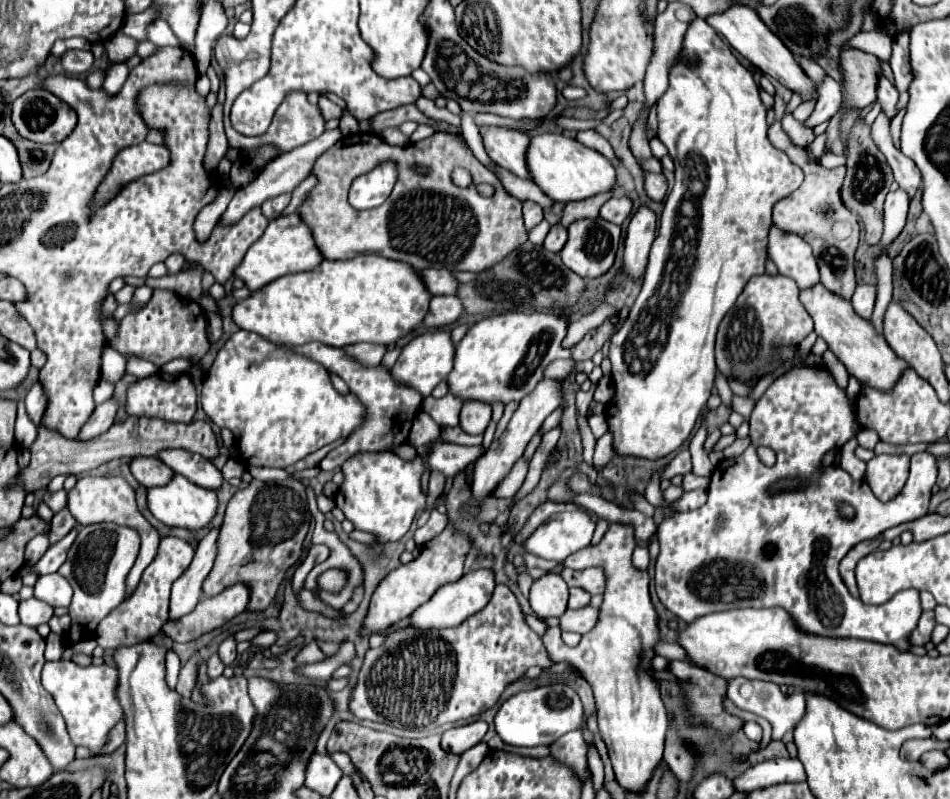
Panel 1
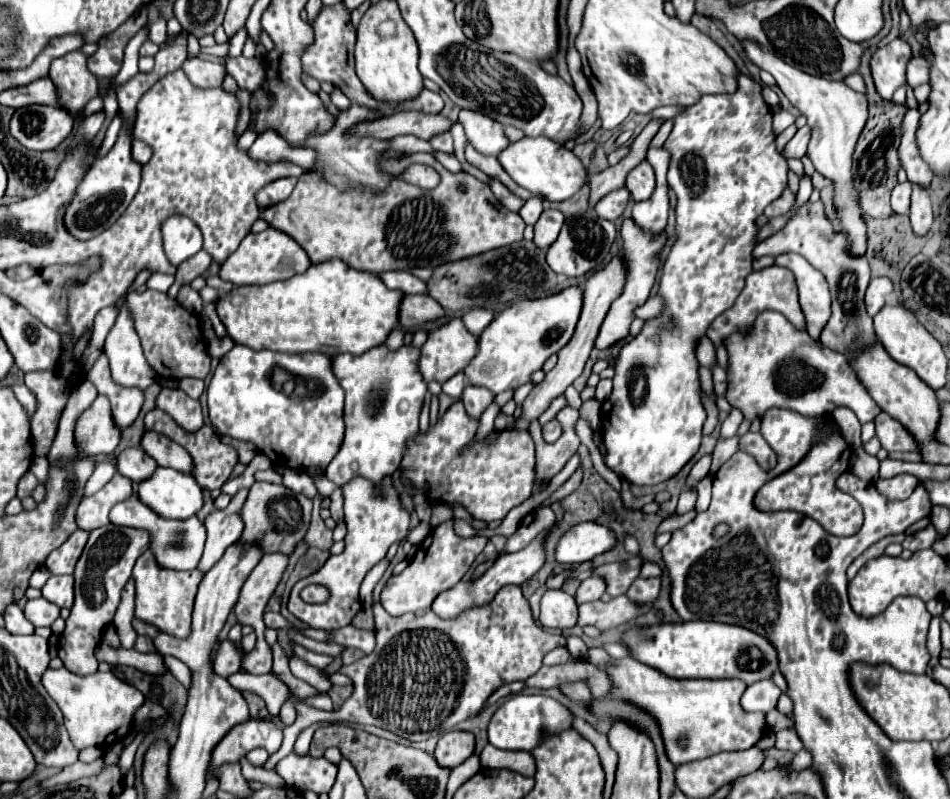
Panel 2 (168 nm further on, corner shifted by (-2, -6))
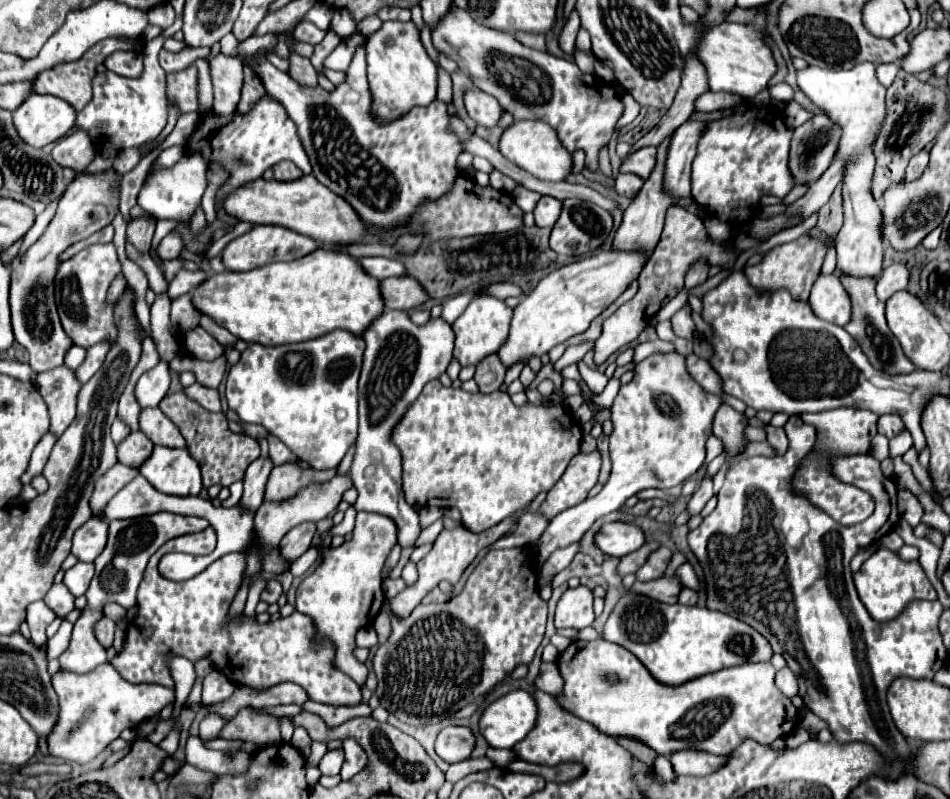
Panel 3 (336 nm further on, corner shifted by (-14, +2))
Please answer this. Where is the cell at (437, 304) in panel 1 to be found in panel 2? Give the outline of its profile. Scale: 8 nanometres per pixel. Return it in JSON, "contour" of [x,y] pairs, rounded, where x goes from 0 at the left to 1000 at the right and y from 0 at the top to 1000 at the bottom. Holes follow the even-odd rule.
{"contour":[[[426,369],[420,389],[420,407],[426,412],[439,412],[464,397],[468,397],[468,387],[456,372]]]}

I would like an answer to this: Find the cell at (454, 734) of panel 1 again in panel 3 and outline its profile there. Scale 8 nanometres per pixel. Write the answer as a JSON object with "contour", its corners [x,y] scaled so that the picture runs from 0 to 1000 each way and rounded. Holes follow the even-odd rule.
{"contour":[[[468,910],[458,927],[458,942],[471,955],[483,955],[498,940],[500,925],[492,910]]]}

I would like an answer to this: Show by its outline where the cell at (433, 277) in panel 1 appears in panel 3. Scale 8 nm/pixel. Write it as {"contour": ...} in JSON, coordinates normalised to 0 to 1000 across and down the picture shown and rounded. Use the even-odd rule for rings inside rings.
{"contour":[[[380,322],[376,324],[382,332],[382,339],[395,349],[405,349],[405,347],[420,347],[426,344],[426,334],[420,332],[416,324],[407,322]]]}

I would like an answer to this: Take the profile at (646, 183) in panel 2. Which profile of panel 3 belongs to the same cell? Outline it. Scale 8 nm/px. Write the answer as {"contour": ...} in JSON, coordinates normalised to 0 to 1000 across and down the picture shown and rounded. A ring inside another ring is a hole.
{"contour":[[[677,184],[666,191],[662,191],[652,209],[652,217],[668,217],[677,224],[681,224],[689,209],[692,202],[692,186],[689,184]]]}

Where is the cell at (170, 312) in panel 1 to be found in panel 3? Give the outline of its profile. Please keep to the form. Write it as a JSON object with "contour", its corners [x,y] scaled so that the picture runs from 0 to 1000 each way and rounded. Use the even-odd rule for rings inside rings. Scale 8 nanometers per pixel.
{"contour":[[[214,409],[199,414],[193,422],[193,434],[201,447],[207,447],[214,452],[224,452],[235,442],[235,434],[228,429],[228,424],[222,422]]]}

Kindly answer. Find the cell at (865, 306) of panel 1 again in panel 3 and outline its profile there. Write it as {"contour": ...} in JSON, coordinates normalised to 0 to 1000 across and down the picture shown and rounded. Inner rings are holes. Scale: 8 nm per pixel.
{"contour":[[[948,329],[936,332],[934,337],[929,337],[927,347],[923,349],[923,357],[921,357],[923,372],[927,377],[934,377],[940,367],[955,362],[955,352],[957,352],[957,337],[953,332]]]}

